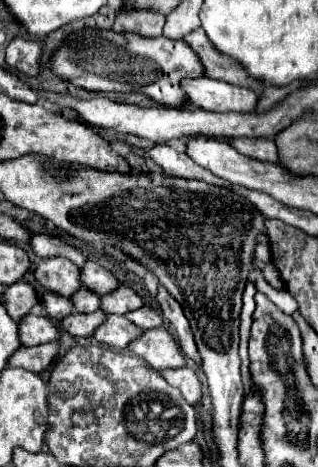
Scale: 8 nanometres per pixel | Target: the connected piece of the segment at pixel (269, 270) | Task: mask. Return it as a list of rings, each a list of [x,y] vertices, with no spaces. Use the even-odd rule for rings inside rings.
[[[270,263],[270,265],[264,265],[262,273],[264,273],[264,279],[266,279],[272,287],[276,287],[276,289],[284,289],[284,283],[282,283],[282,279],[280,279],[276,267],[272,267],[272,263]]]

